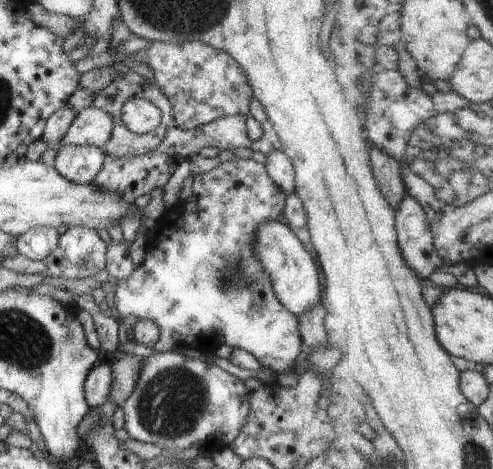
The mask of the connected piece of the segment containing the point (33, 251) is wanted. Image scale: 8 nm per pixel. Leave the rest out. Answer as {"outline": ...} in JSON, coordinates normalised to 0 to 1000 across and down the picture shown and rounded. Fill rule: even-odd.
{"outline":[[[75,482],[32,503],[32,539],[73,557],[89,557],[116,525],[120,499],[112,486]]]}

